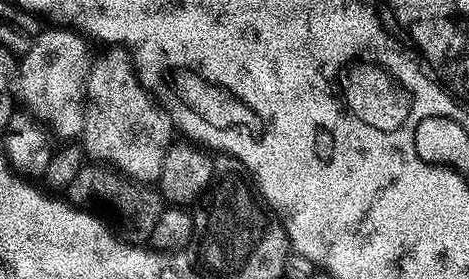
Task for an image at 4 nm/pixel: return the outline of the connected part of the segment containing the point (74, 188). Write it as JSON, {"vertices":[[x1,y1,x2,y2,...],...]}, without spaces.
{"vertices":[[98,161,84,162,81,173,73,177,73,181,65,189,67,202,76,207,90,208,90,203,104,203,112,207,137,234,150,237,153,228,161,217,165,206,163,194,150,183,139,183,135,179,128,179,122,171]]}

